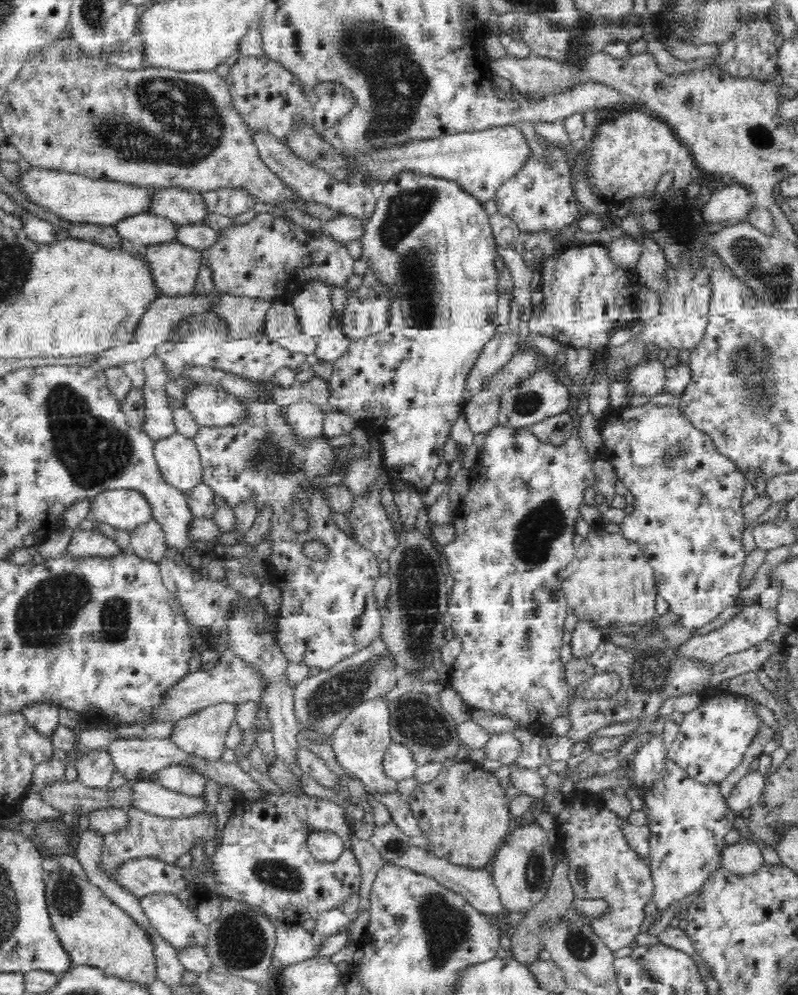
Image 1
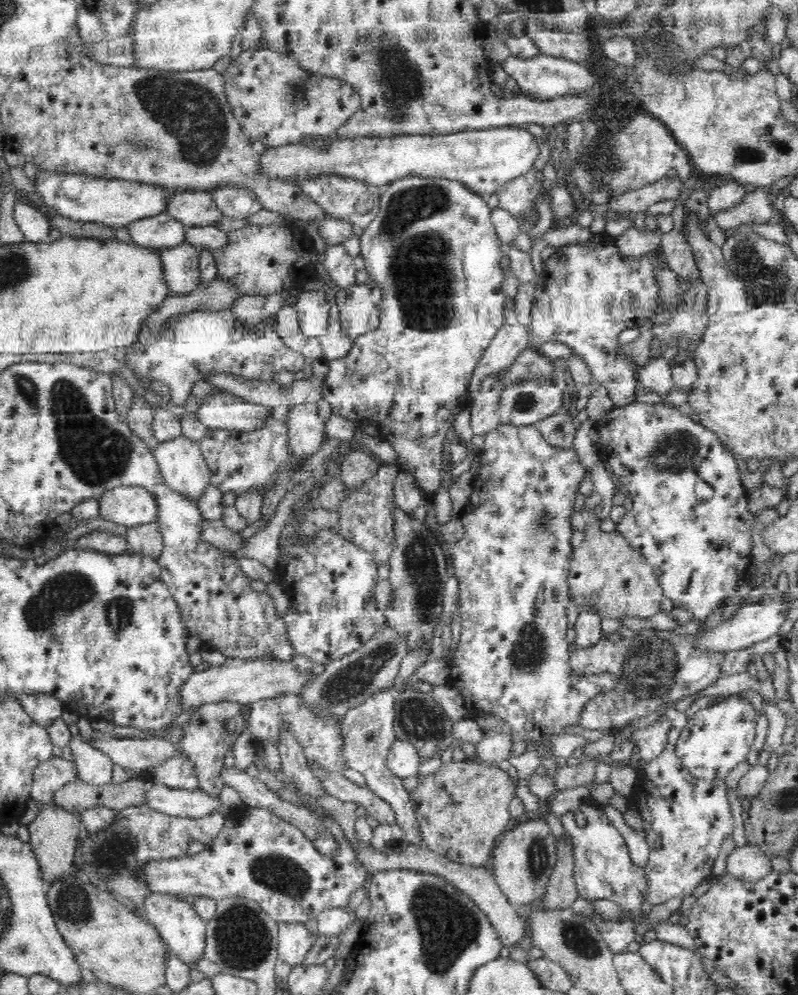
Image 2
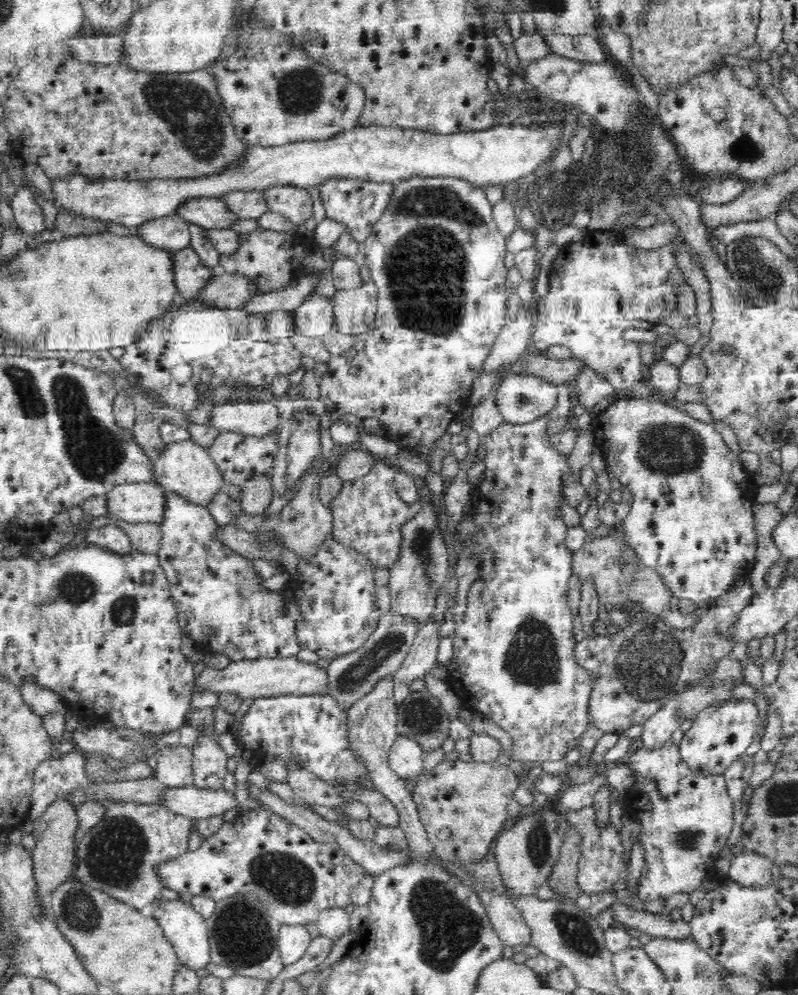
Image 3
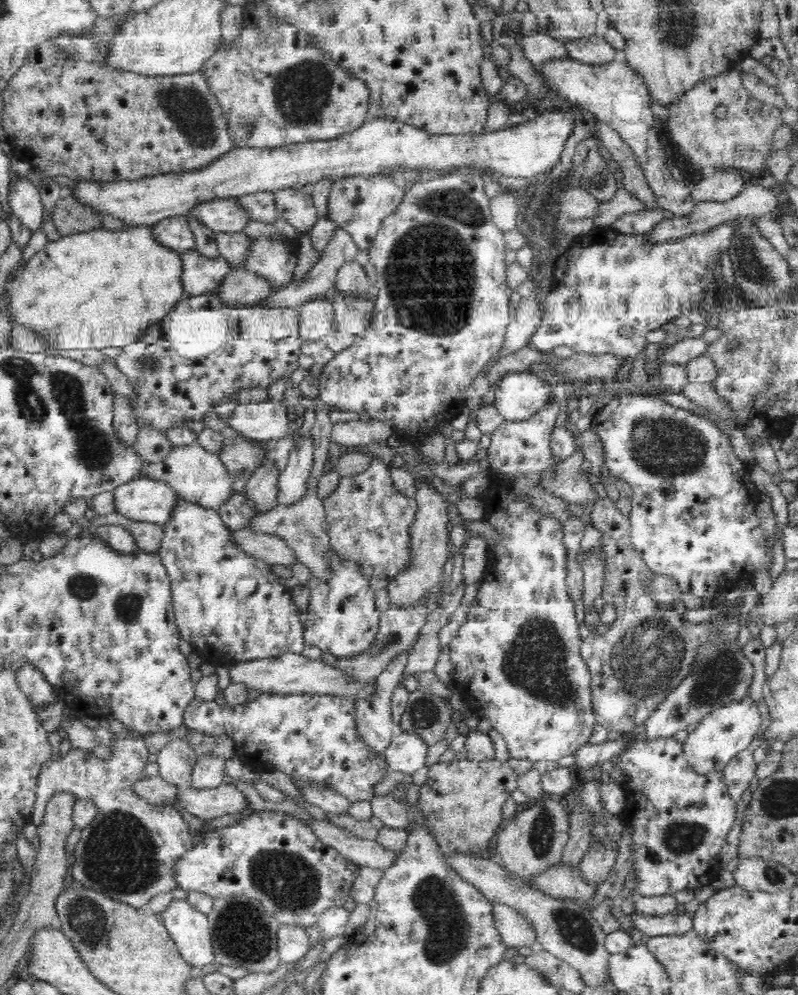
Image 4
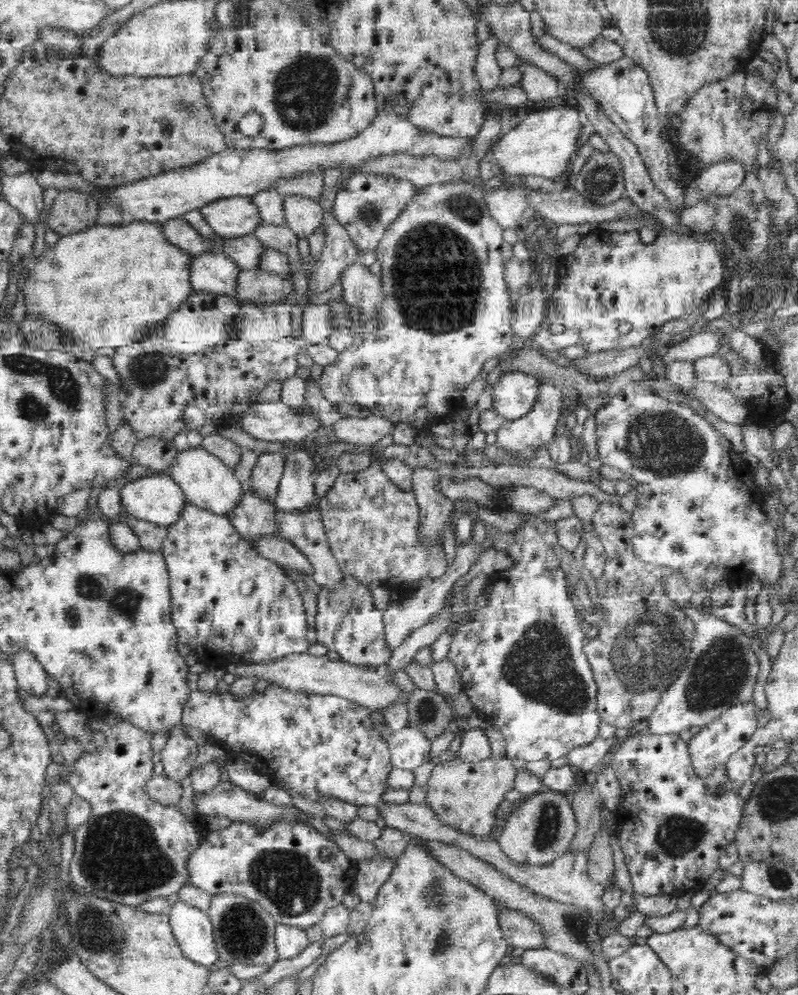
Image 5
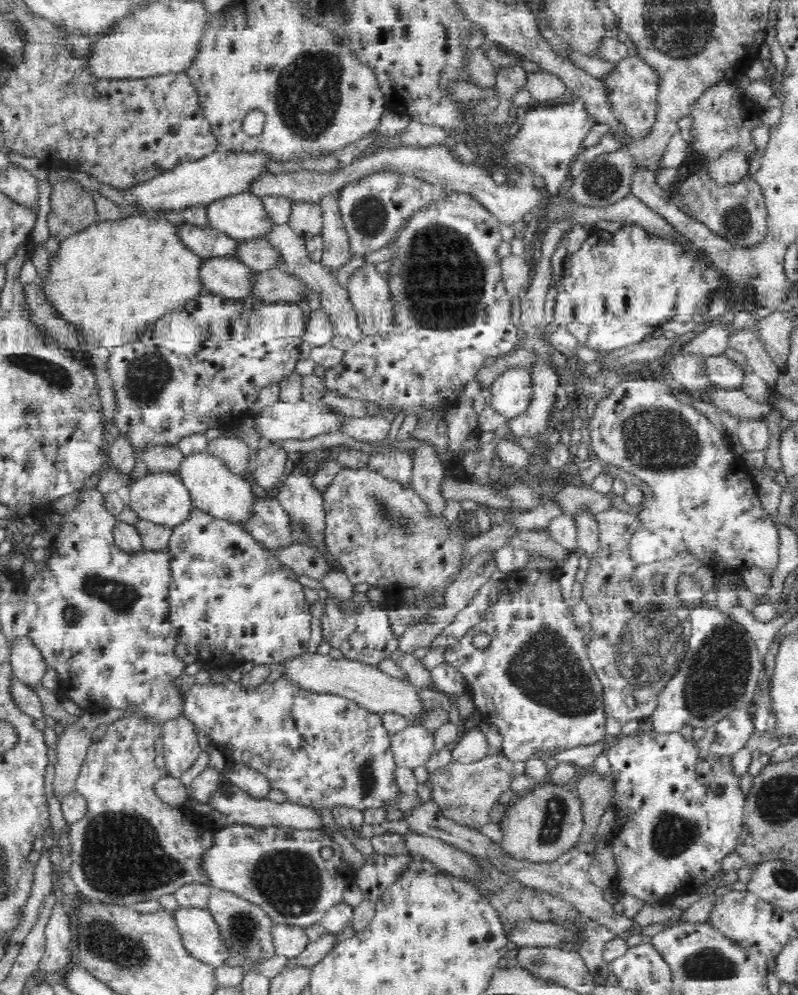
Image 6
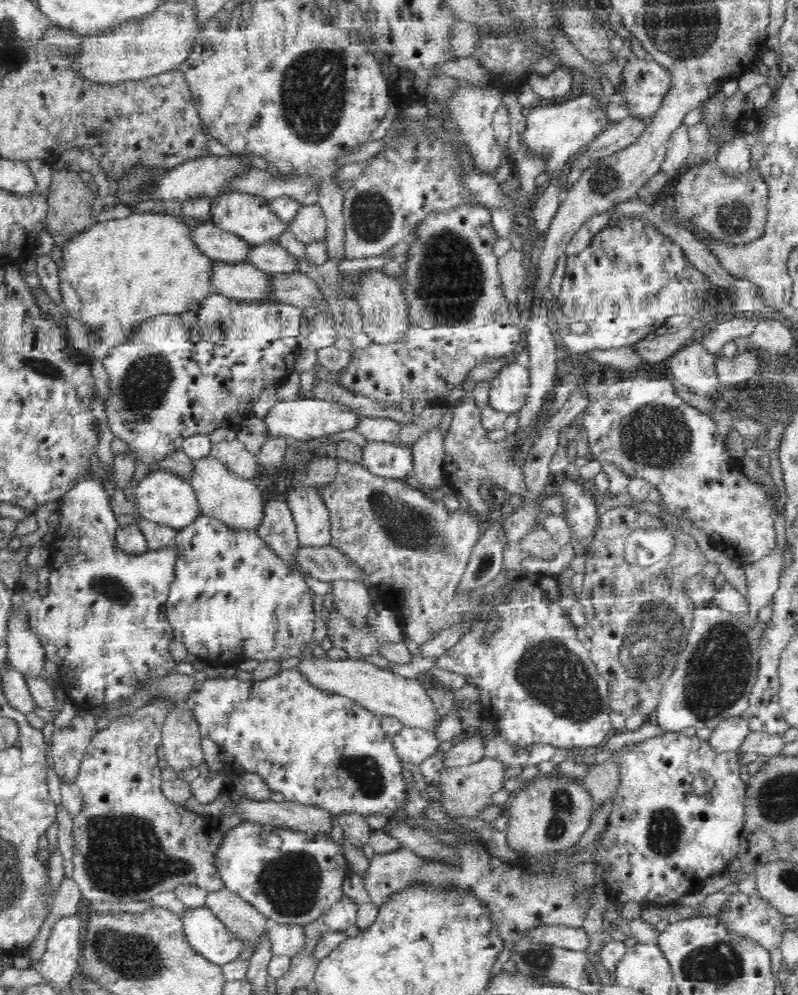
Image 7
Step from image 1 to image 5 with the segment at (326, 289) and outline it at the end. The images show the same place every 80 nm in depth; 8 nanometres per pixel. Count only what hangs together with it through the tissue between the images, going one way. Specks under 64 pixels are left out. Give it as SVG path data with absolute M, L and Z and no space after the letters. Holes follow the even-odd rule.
M309 303L305 308L302 307L302 310L302 339L306 340L308 342L308 345L327 343L329 336L335 330L333 324L331 323L332 315L328 305L314 305Z

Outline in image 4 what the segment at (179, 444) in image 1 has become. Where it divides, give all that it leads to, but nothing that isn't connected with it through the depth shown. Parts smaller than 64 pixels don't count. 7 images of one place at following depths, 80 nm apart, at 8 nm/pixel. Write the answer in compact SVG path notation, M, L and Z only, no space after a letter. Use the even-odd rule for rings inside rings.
M200 443L190 446L173 446L166 460L156 464L144 463L140 474L144 478L166 481L172 485L184 502L220 511L234 495L234 477L217 454L208 452Z

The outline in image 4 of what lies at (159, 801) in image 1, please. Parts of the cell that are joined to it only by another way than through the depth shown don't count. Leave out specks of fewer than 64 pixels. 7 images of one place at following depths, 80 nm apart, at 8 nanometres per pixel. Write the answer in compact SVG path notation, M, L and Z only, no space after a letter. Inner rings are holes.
M220 783L216 788L198 791L191 786L180 788L177 803L179 810L186 810L203 821L223 818L228 814L242 814L250 803L235 783Z

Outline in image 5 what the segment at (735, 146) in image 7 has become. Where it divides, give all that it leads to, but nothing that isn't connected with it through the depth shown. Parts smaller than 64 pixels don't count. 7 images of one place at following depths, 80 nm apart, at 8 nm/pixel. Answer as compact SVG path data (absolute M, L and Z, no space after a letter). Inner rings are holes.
M730 158L718 164L707 165L698 178L691 182L682 196L684 206L692 206L708 193L727 195L742 184L746 168L740 160Z

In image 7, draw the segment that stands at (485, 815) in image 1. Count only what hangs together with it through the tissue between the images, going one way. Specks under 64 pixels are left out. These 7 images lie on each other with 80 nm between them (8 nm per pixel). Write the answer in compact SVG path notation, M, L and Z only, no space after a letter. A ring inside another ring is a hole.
M486 757L464 766L458 766L458 768L442 768L437 781L437 788L442 793L440 804L449 816L477 817L479 810L492 803L492 796L502 789L502 784L505 782L505 770L501 762Z

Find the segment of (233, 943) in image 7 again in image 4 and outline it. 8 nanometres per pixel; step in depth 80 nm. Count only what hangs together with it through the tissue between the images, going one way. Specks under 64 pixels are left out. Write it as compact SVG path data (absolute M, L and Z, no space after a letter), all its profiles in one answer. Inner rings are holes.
M180 899L173 900L160 915L184 960L199 970L215 963L207 914L196 910L186 899Z

